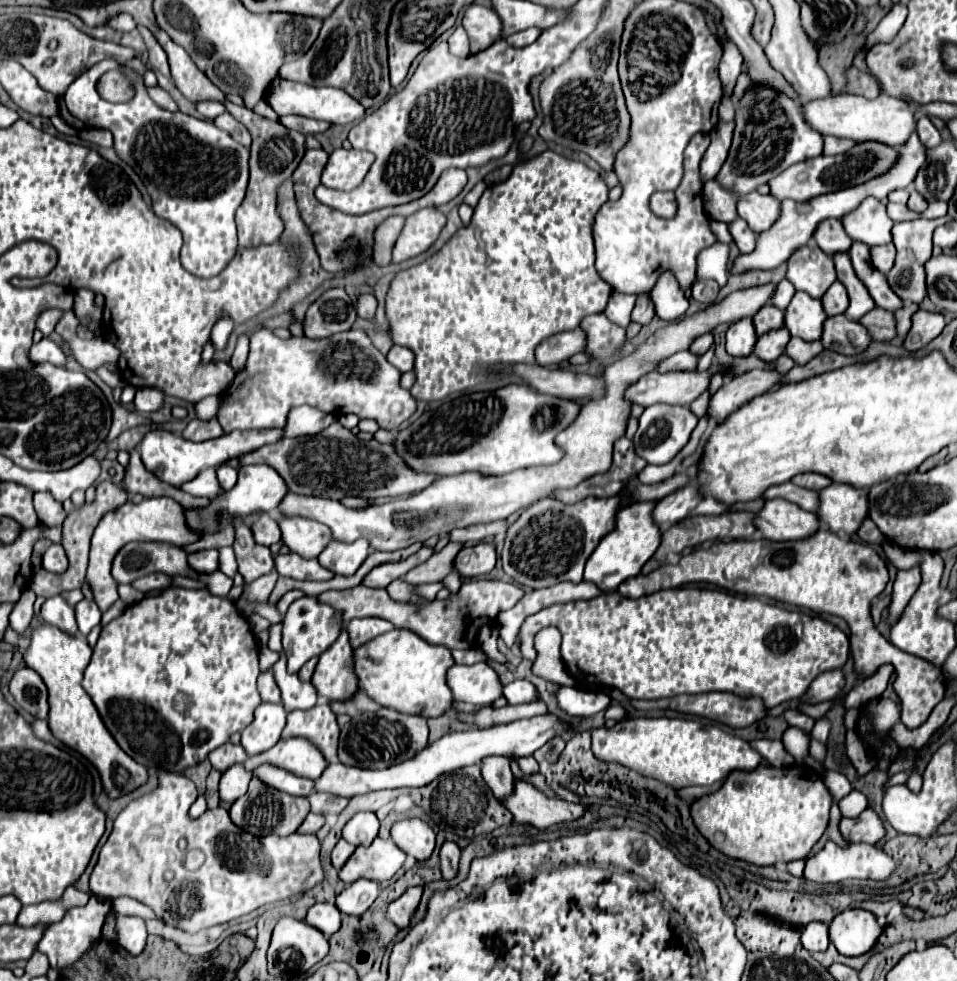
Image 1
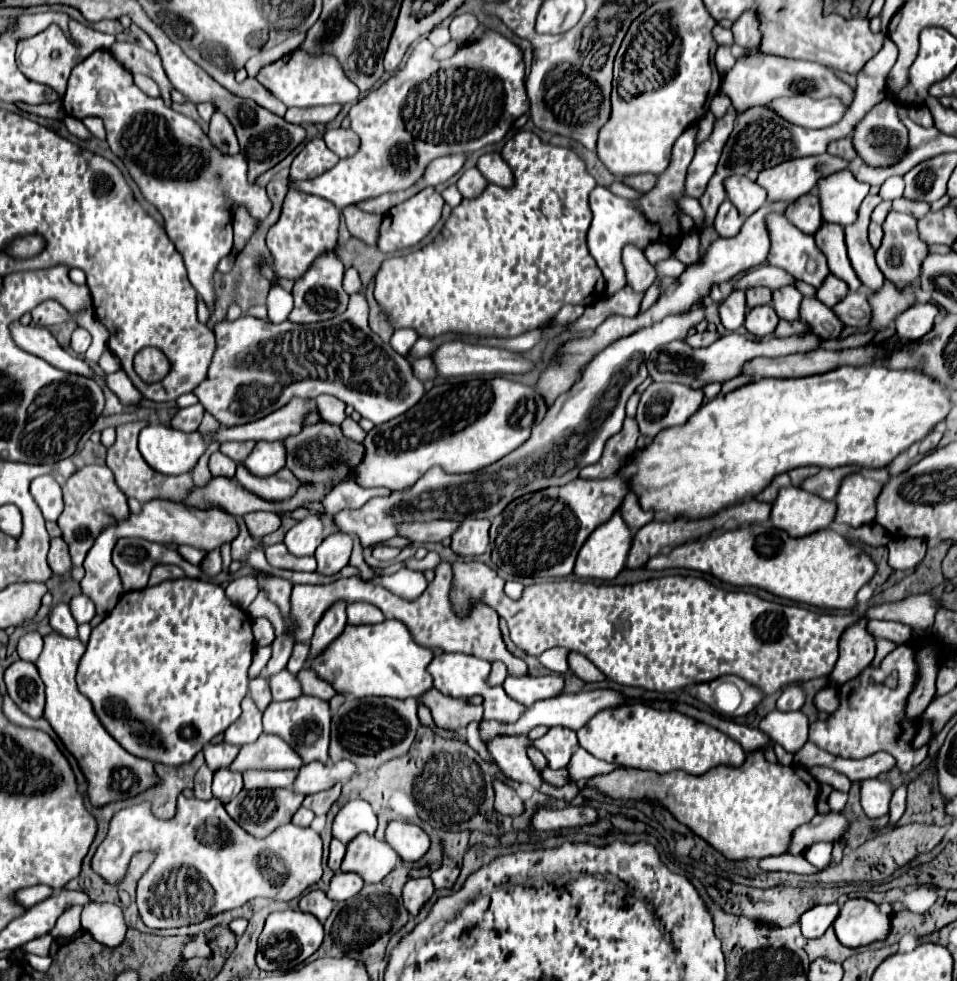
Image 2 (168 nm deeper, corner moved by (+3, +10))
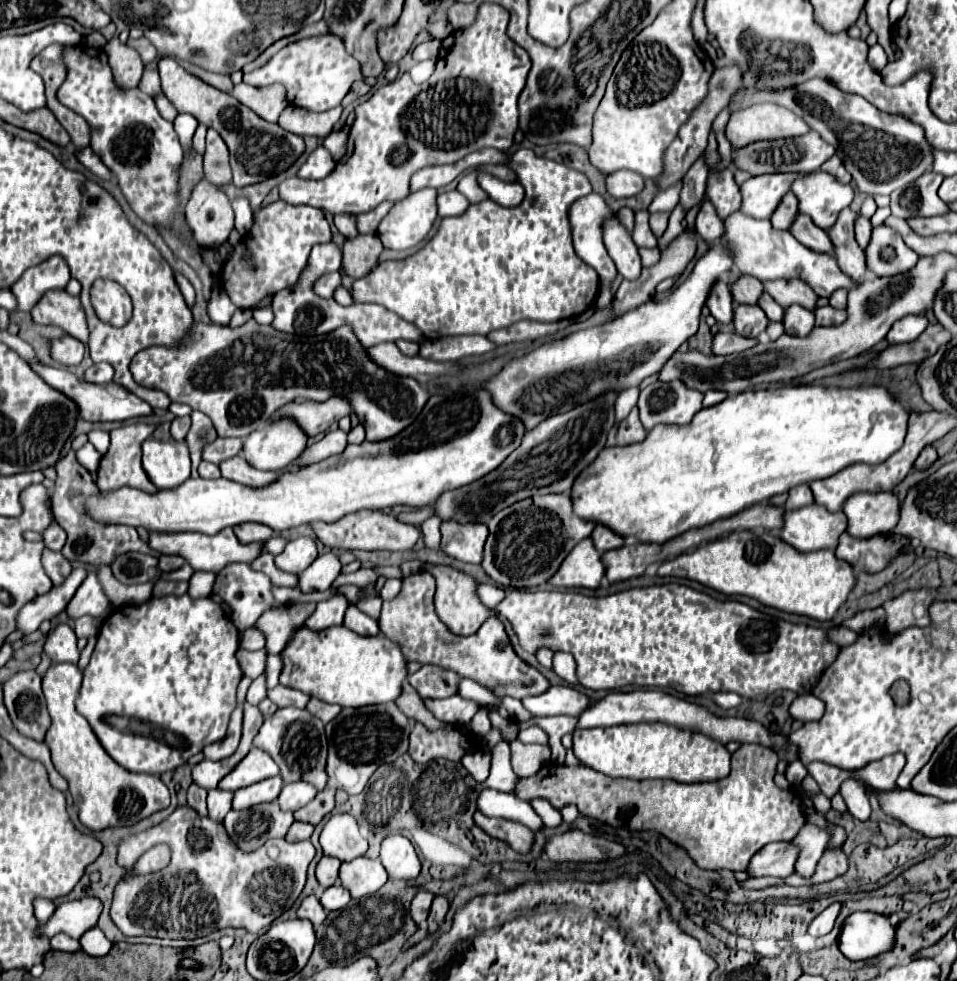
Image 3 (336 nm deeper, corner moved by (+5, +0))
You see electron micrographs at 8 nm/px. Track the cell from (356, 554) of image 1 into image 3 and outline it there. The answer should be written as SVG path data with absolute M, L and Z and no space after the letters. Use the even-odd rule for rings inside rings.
M323 554L299 576L297 588L301 592L311 592L311 590L325 592L331 588L333 580L339 576L339 572L341 572L341 562L337 560L337 556Z

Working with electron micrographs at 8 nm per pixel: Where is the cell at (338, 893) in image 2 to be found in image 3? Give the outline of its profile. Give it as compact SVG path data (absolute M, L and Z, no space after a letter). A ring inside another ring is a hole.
M333 884L331 888L327 888L321 896L321 904L323 904L325 910L341 910L349 904L349 900L351 900L349 890L345 890L339 884Z

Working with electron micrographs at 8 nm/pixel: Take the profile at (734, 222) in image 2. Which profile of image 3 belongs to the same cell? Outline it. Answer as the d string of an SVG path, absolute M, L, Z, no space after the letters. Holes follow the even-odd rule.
M709 200L701 202L701 208L695 218L695 230L709 244L719 240L723 234L723 220L717 216L717 212Z

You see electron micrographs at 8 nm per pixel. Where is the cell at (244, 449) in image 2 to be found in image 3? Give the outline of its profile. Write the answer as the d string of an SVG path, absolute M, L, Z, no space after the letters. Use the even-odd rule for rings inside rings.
M215 438L211 444L207 444L201 452L201 458L213 464L219 464L227 458L233 458L243 448L243 440L239 438Z

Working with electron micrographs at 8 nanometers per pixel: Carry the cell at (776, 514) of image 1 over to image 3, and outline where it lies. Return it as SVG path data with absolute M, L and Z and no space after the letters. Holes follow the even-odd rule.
M811 504L799 510L785 512L781 538L799 552L835 550L837 538L845 532L847 518L843 512L829 512L825 506Z

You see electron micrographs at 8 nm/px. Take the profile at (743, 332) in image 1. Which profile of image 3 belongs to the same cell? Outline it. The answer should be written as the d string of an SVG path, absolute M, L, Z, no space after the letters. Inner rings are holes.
M725 280L717 282L717 286L713 286L713 290L709 292L709 298L707 298L705 306L715 316L717 322L727 324L727 322L733 320L733 298L731 298L729 284Z

